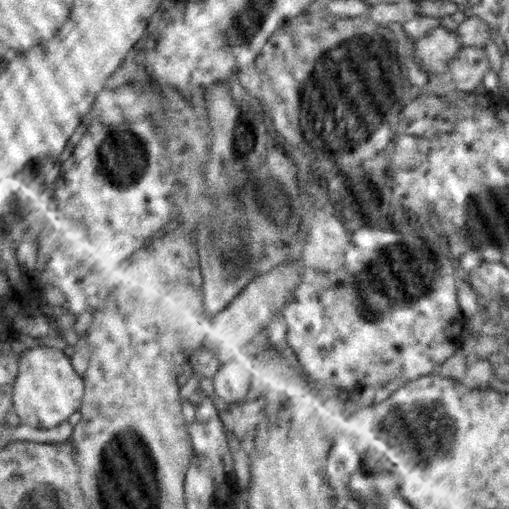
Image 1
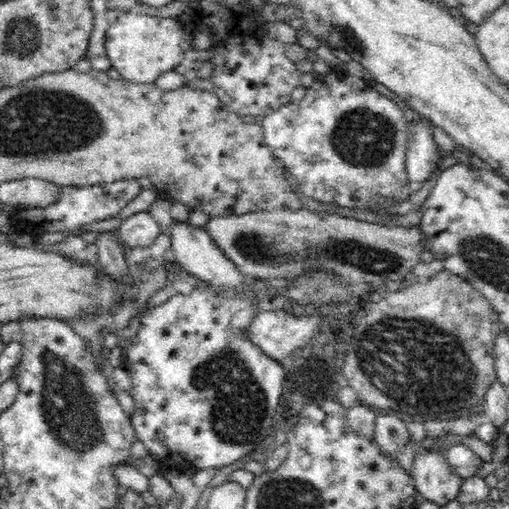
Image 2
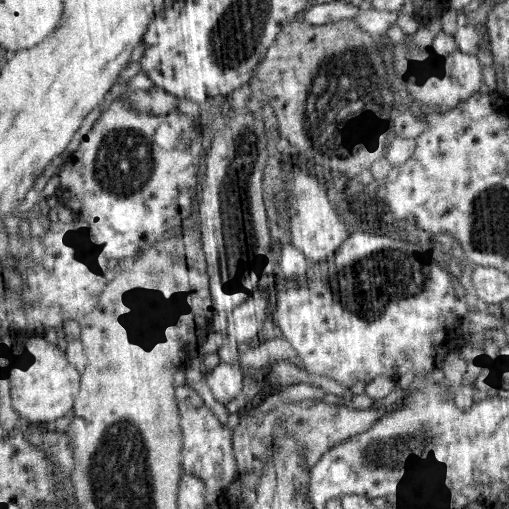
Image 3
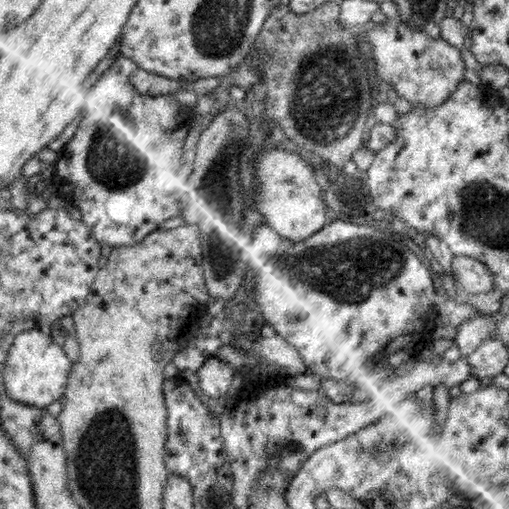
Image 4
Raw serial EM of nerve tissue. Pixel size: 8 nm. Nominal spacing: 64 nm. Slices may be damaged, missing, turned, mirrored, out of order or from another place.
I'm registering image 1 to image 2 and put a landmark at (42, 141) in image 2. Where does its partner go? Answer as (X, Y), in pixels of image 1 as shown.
(145, 485)

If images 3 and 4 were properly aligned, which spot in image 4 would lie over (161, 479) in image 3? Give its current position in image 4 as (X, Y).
(149, 470)

